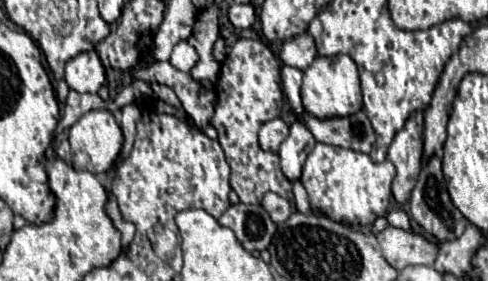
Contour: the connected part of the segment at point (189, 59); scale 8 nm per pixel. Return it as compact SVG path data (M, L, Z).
M180 41L176 47L174 47L174 51L172 51L172 57L170 57L170 63L176 67L176 69L180 69L180 71L190 71L196 63L198 63L198 53L196 53L196 49L188 43L188 41Z

